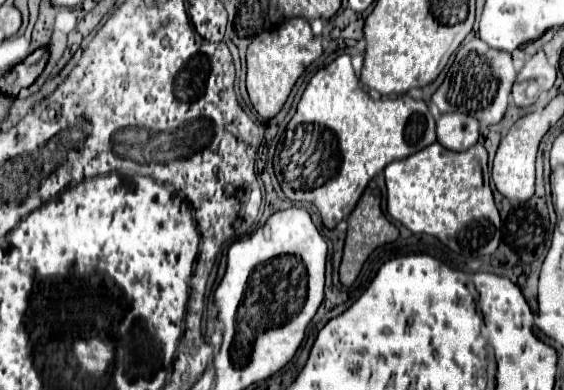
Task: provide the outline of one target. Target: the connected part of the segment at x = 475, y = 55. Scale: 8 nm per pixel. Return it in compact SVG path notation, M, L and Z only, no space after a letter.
M475 37L459 47L443 85L433 95L433 103L439 107L441 113L457 111L457 113L467 113L479 121L499 123L505 115L515 75L517 71L513 69L509 53L497 51L487 43L483 43L479 37Z

